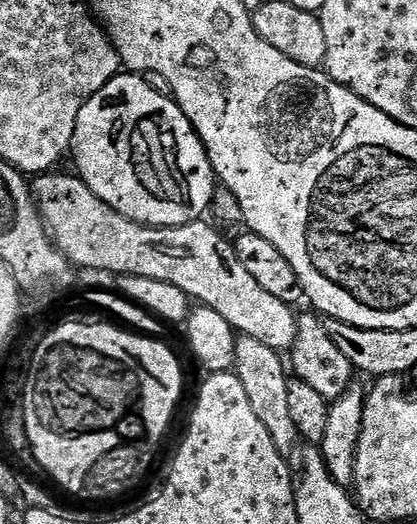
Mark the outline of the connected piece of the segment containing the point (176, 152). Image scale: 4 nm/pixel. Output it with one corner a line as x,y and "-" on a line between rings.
122,71
99,91
95,91
95,95
91,95
91,99
87,99
87,103
83,103
83,111
79,111
79,119
75,119
75,135
73,136
71,150
71,158
73,157
74,163
77,164
75,173
83,183
87,183
87,187
91,187
91,191
95,191
95,195
99,195
99,199
103,199
103,203
107,203
107,207
119,211
119,215
123,215
135,223
154,225
160,229
190,225
193,221
202,220
210,212
210,205
215,192
215,174
209,162
207,151
203,147
195,127
187,119
187,115
183,115
183,111
177,106
172,96
166,95
164,92
161,94
159,90
152,89
145,81
148,80
144,76

